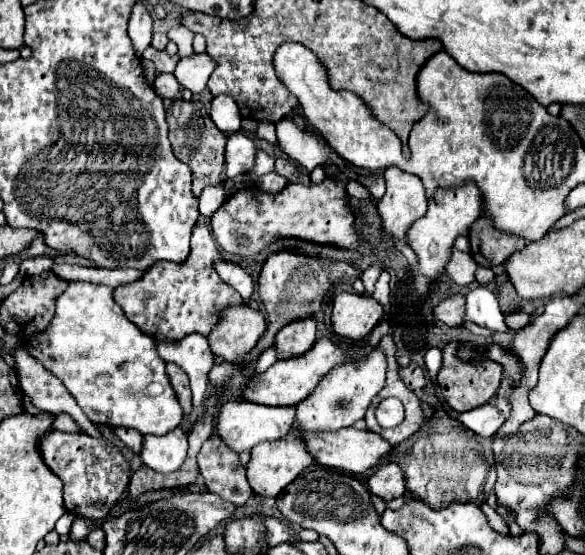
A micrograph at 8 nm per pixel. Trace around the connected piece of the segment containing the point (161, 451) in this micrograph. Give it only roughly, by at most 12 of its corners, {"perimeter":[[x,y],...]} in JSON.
{"perimeter":[[181,426],[165,436],[143,436],[141,460],[169,474],[187,456]]}

